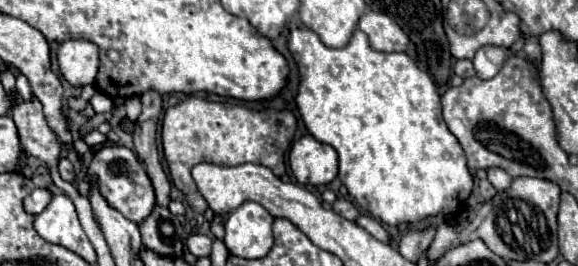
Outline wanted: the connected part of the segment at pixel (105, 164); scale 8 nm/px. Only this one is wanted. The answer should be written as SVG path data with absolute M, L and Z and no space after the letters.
M109 145L109 147L99 149L93 155L93 161L91 161L91 165L87 169L87 175L77 185L77 191L83 197L89 197L91 177L97 179L97 181L93 181L93 185L97 183L97 191L105 197L105 201L113 209L117 209L119 213L123 213L125 219L141 223L153 211L153 207L155 207L155 193L153 193L151 179L147 177L143 163L137 159L137 155L131 149L119 147L119 145Z

